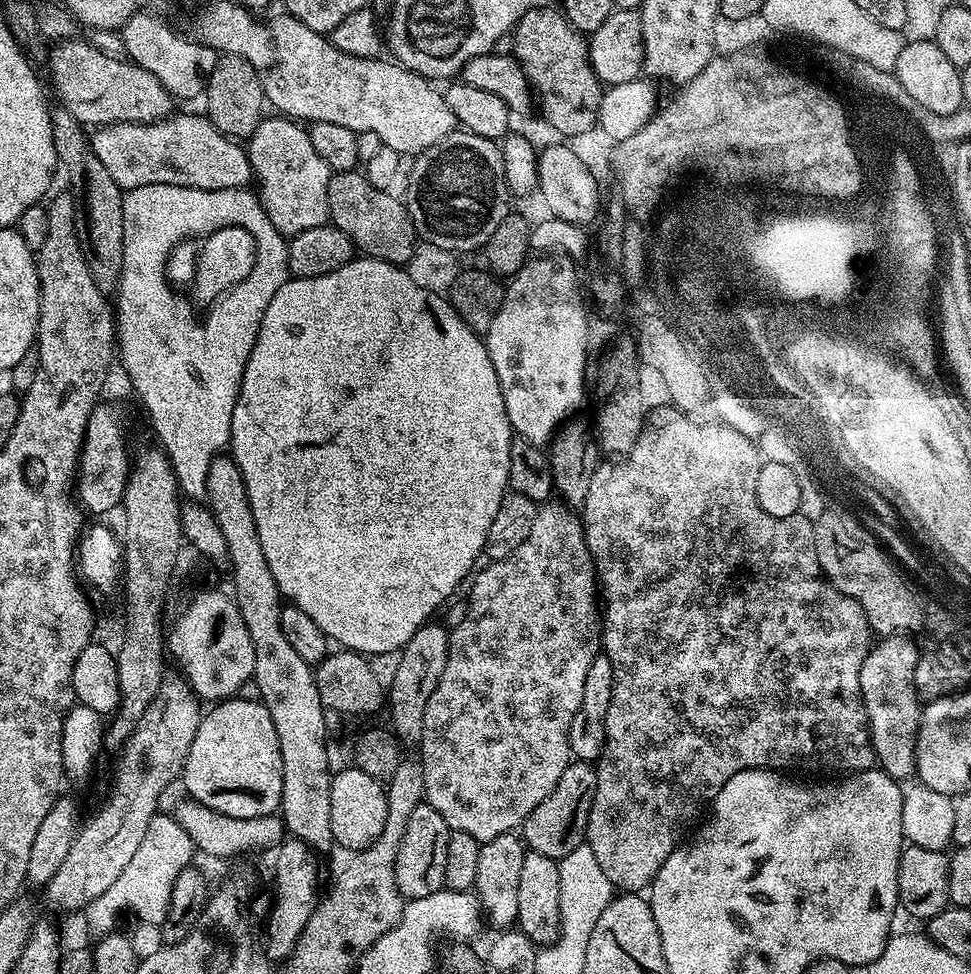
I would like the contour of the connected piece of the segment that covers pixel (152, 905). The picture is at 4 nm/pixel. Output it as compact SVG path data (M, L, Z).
M175 815L153 816L150 826L146 826L142 843L138 845L138 850L131 856L122 874L118 874L118 879L99 898L94 898L94 902L82 909L82 916L93 932L93 937L106 936L113 931L117 927L116 919L123 912L133 912L144 924L163 925L170 910L174 878L178 878L180 871L193 863L192 852L194 853L194 845L190 834L182 830Z

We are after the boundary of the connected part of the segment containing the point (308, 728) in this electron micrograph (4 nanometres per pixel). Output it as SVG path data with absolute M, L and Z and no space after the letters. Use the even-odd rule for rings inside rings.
M221 454L210 462L210 470L206 474L206 507L214 514L214 522L218 522L218 530L222 530L222 535L226 538L230 573L232 572L230 592L242 614L242 622L246 622L246 630L250 630L250 642L254 642L254 685L256 684L257 690L260 691L258 699L266 706L266 710L270 710L274 730L278 730L278 746L282 750L282 798L279 815L291 839L300 840L308 848L323 854L334 844L330 830L330 786L333 773L328 772L328 744L324 741L326 709L319 700L313 669L306 662L302 662L300 655L282 635L280 588L274 582L274 574L270 574L270 566L266 566L266 554L262 554L262 542L258 542L256 519L250 510L246 482L231 455Z

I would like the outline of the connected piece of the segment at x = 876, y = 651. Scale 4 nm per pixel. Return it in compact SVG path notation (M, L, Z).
M901 634L877 639L869 647L860 671L860 697L864 699L864 713L868 716L868 736L872 740L874 760L897 782L904 782L916 770L916 739L922 711L922 701L914 686L917 666L914 639Z

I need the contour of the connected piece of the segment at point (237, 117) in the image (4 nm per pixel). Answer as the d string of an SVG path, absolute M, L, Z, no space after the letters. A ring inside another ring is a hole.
M229 52L217 55L214 70L210 70L208 85L203 90L202 100L208 103L206 115L213 126L237 142L247 141L254 134L266 112L264 87L254 66L250 66L246 58L238 58L238 54Z

